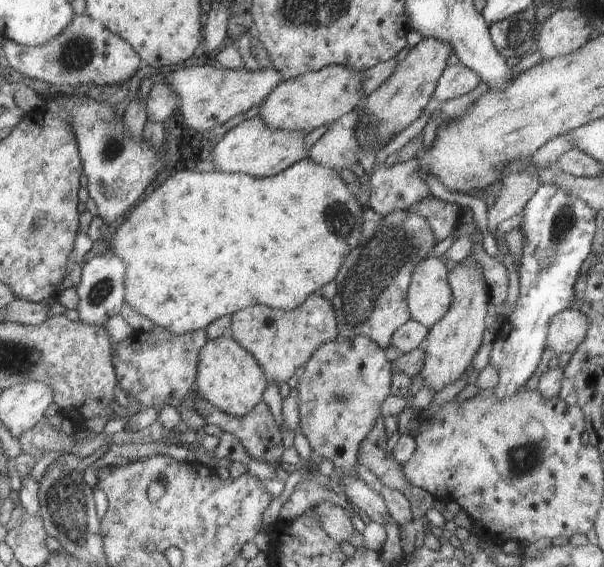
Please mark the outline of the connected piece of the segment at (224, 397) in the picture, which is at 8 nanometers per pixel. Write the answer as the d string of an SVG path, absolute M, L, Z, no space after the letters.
M231 336L207 340L199 351L198 359L194 390L221 413L231 417L245 417L263 401L263 392L267 387L266 375L251 354Z

